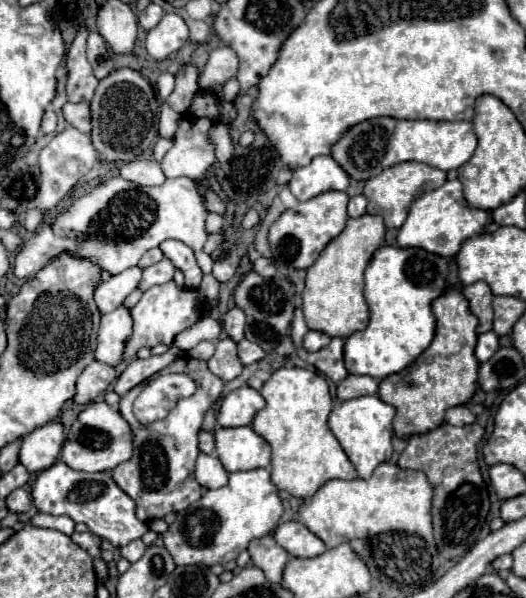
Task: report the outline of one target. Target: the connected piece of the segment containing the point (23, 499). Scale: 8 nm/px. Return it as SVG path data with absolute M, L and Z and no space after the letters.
M19 488L19 490L13 490L9 496L7 496L7 510L9 512L27 512L29 506L31 506L31 494L25 490L25 488Z

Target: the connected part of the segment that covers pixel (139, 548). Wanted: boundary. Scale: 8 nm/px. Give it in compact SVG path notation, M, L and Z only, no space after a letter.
M135 540L135 542L129 542L127 546L119 548L119 554L121 554L121 558L127 558L129 562L137 562L137 560L143 556L145 548L147 548L147 546L145 546L141 540Z

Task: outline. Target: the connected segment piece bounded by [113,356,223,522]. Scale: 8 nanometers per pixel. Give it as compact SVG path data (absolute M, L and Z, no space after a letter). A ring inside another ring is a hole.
M189 356L177 358L173 364L165 368L165 372L183 372L191 376L191 380L197 384L197 390L191 398L183 398L177 402L177 406L167 414L165 420L157 420L149 426L143 426L131 412L133 400L139 396L139 392L145 388L145 382L129 390L121 402L119 402L119 414L127 420L133 432L133 456L113 470L113 480L117 486L127 492L137 502L137 518L141 522L149 522L155 518L163 518L169 512L181 512L191 502L199 500L199 486L195 482L187 482L193 474L195 460L199 454L197 448L197 434L203 424L203 416L209 410L209 406L221 396L223 392L223 380L209 372L205 360L195 360ZM189 484L195 486L195 490L189 490Z

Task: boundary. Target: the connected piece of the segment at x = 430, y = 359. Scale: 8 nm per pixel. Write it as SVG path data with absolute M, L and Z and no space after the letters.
M447 288L443 292L443 296L435 298L435 302L431 302L435 320L437 320L437 328L435 328L435 338L431 342L431 346L417 358L415 364L411 364L409 368L387 376L385 380L379 382L379 398L391 406L395 406L397 414L393 418L393 430L399 438L409 438L413 434L421 434L421 432L429 432L433 430L437 424L443 422L445 418L445 410L451 406L459 406L465 404L473 394L475 394L475 384L477 384L477 368L479 362L473 354L475 342L477 342L477 318L471 314L469 304L465 300L465 296L453 288Z

